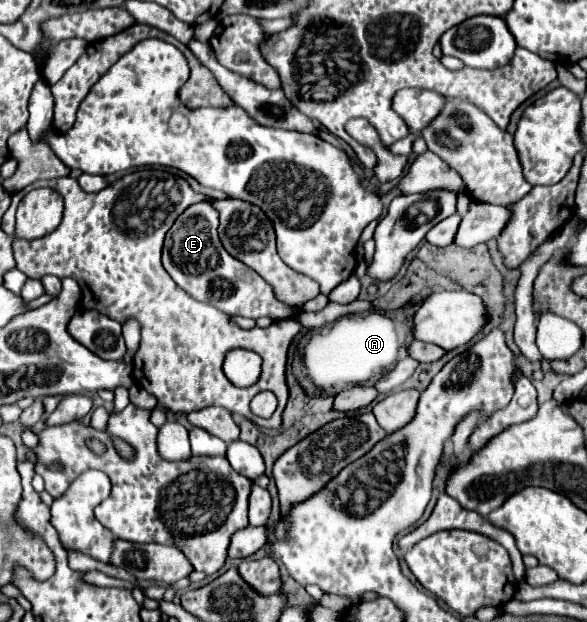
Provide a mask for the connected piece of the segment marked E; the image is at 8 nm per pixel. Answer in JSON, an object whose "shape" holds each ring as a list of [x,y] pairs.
{"shape":[[[210,201],[190,205],[170,227],[164,239],[162,263],[168,275],[176,281],[196,301],[210,303],[212,307],[242,317],[270,317],[270,319],[288,319],[296,317],[300,311],[320,311],[328,305],[326,295],[318,295],[306,301],[302,307],[290,307],[276,299],[272,287],[248,265],[234,259],[218,239],[218,211]]]}

